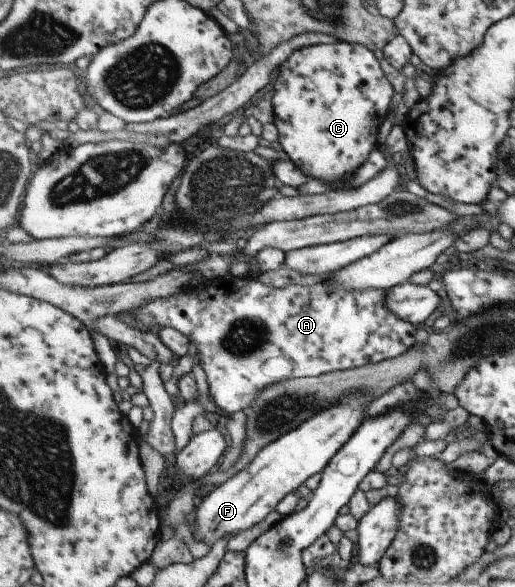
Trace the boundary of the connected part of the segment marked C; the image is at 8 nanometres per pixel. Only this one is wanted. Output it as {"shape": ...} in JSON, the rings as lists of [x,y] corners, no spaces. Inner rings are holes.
{"shape":[[[338,40],[334,44],[319,44],[296,50],[286,64],[280,66],[274,89],[271,96],[276,112],[274,124],[279,132],[276,146],[283,149],[308,178],[317,178],[330,184],[348,180],[370,158],[374,148],[379,146],[380,129],[390,114],[392,98],[396,94],[372,50],[361,44]]]}

